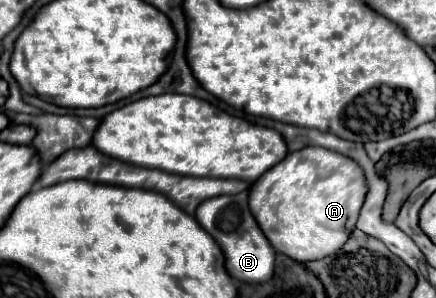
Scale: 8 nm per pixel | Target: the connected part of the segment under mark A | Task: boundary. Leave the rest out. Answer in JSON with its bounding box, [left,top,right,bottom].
[248,147,364,261]

